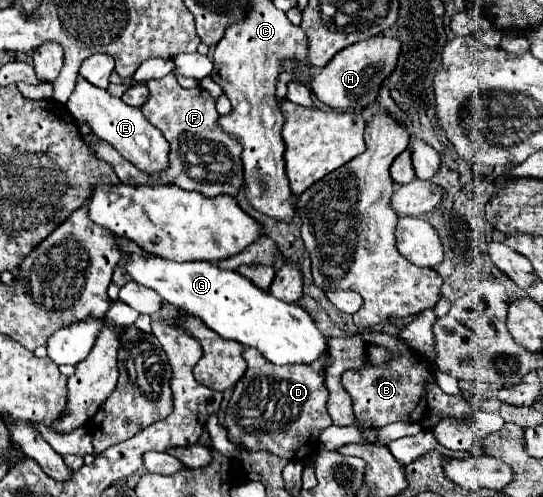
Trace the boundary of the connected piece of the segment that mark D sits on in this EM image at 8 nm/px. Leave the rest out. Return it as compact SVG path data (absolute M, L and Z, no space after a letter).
M245 350L245 376L233 388L225 412L225 428L231 442L239 442L249 450L269 450L287 460L305 460L315 456L319 448L319 434L331 426L327 412L325 368L327 354L311 366L275 366L259 354L259 350Z

